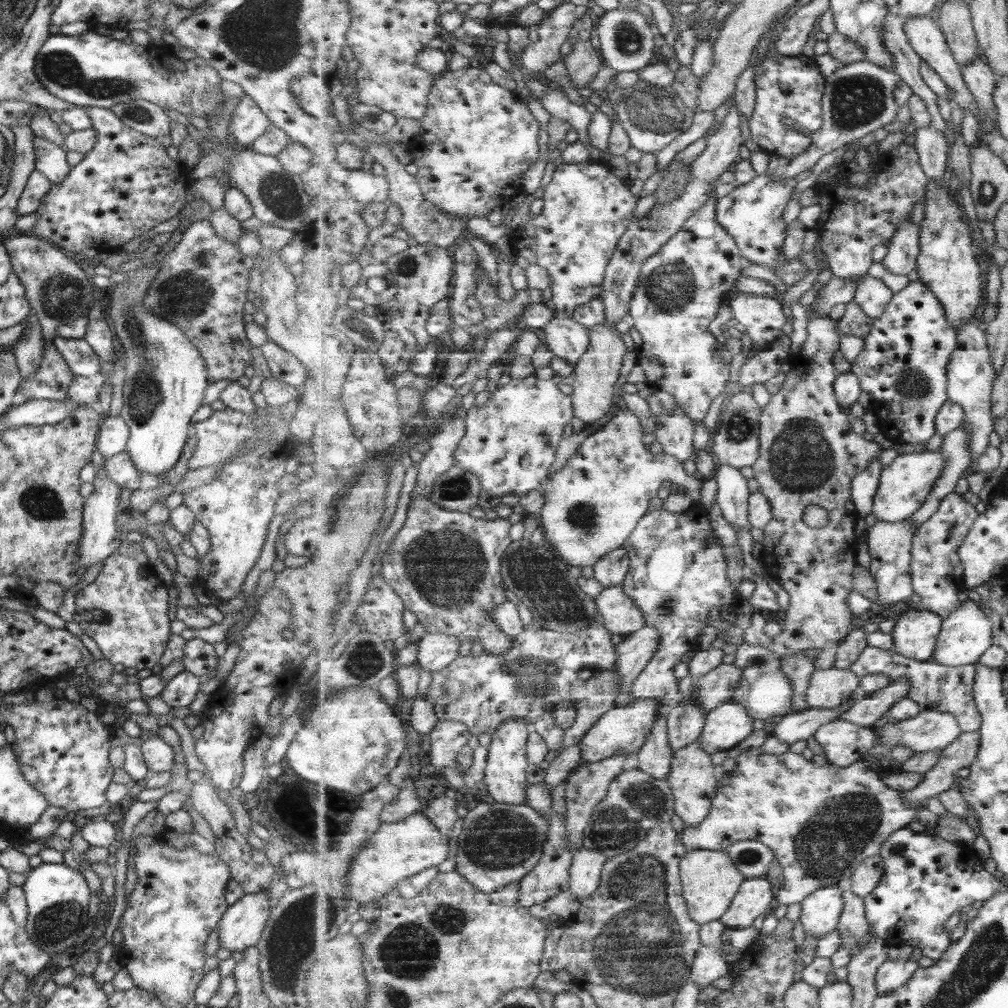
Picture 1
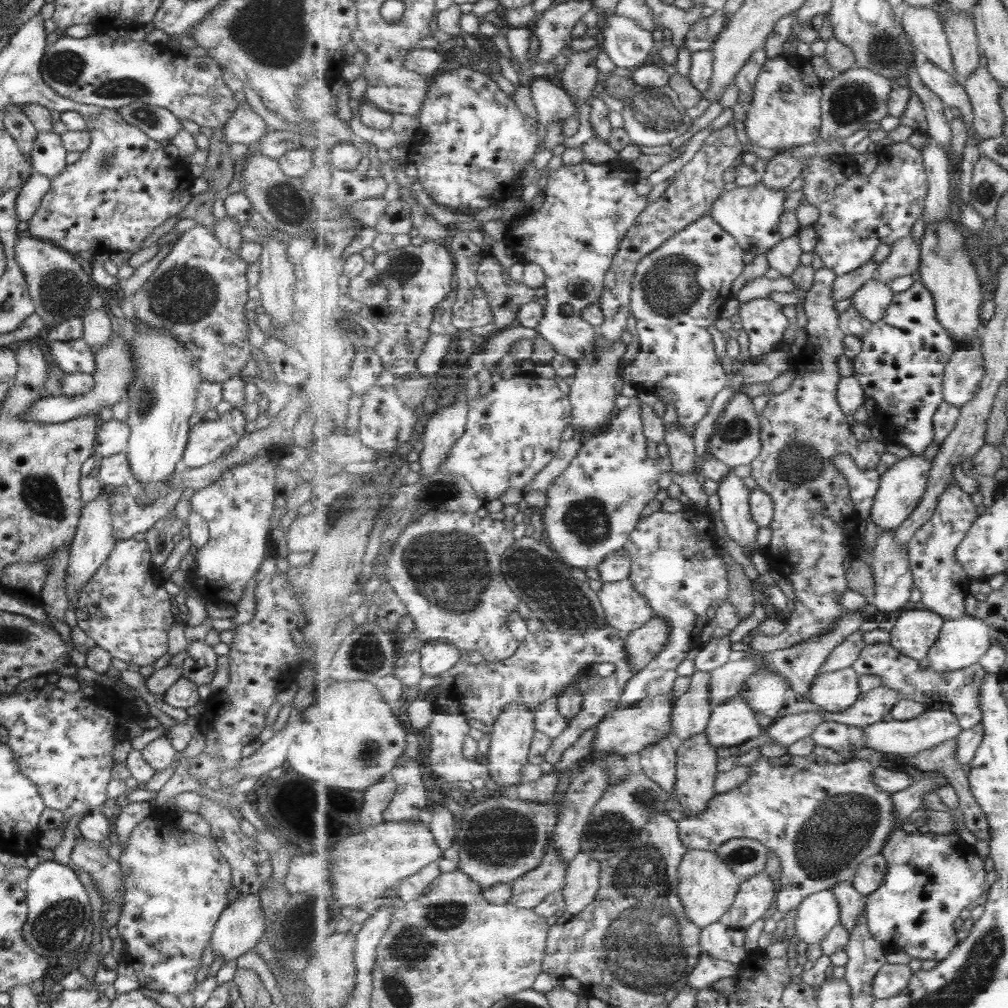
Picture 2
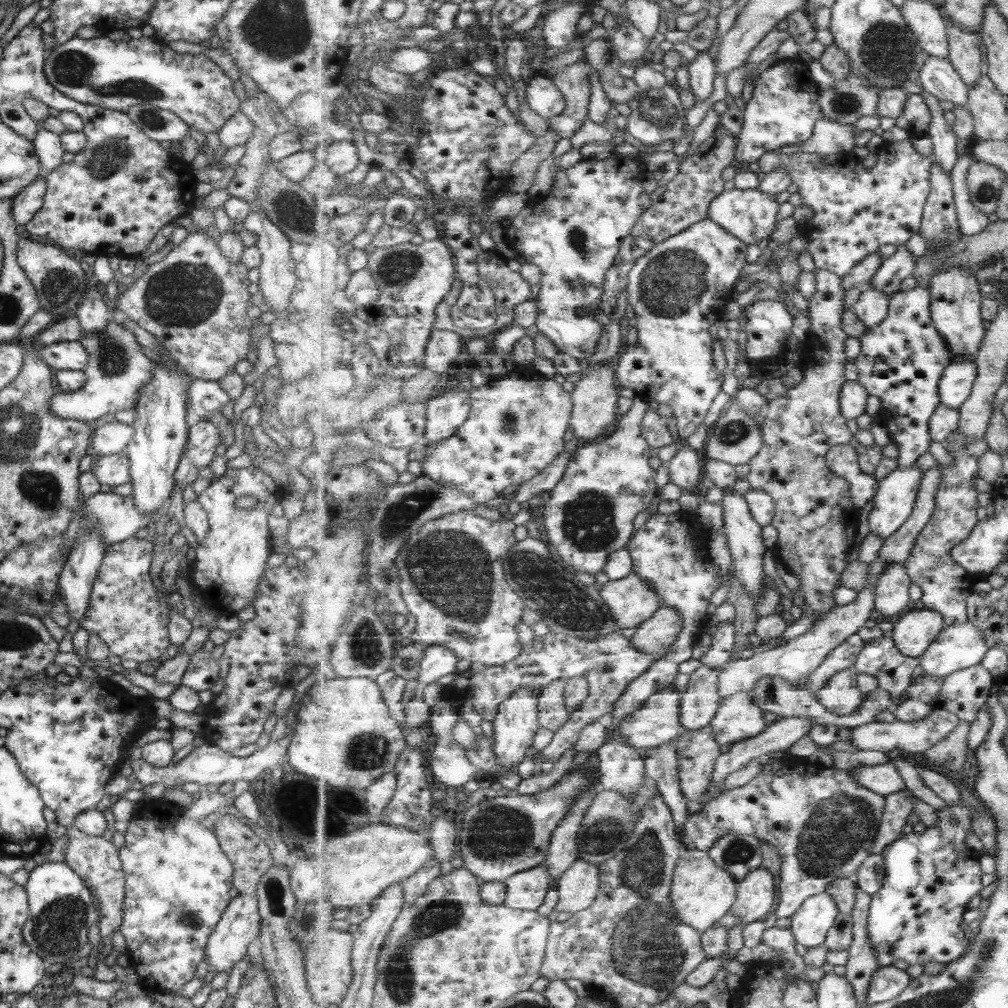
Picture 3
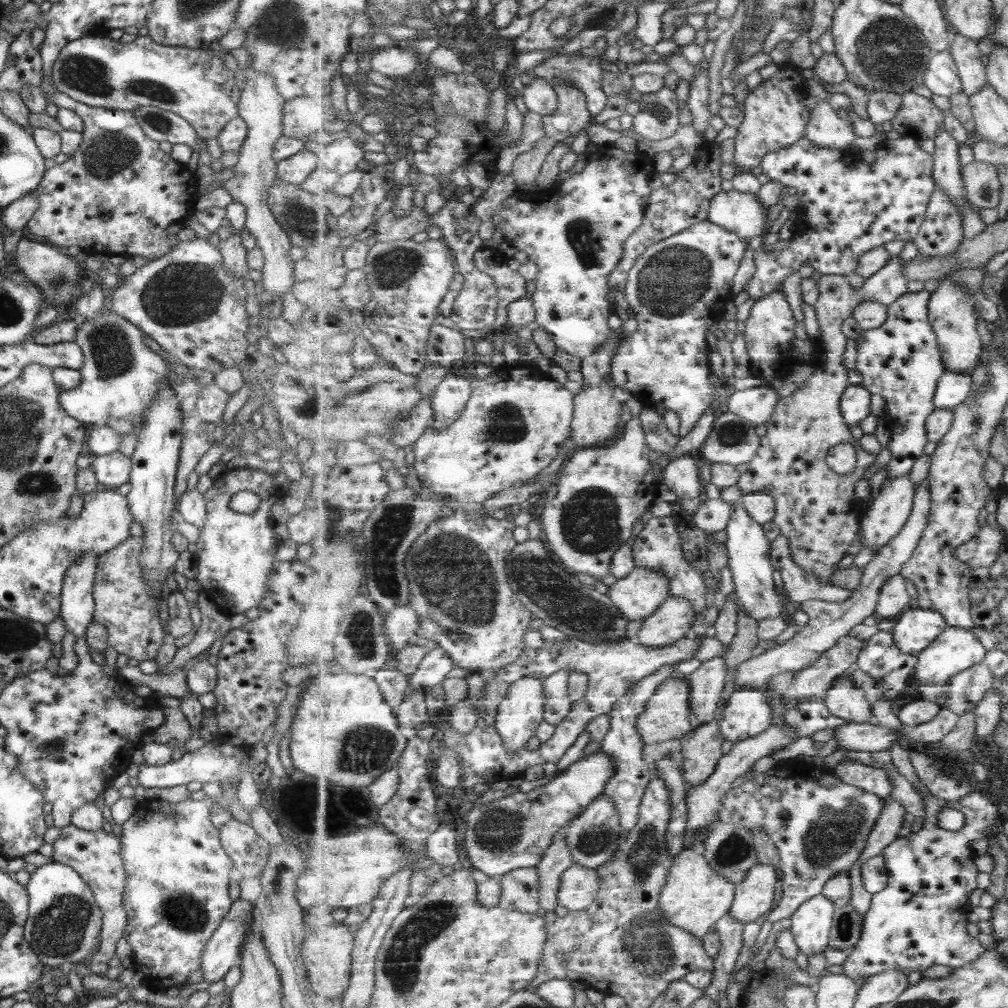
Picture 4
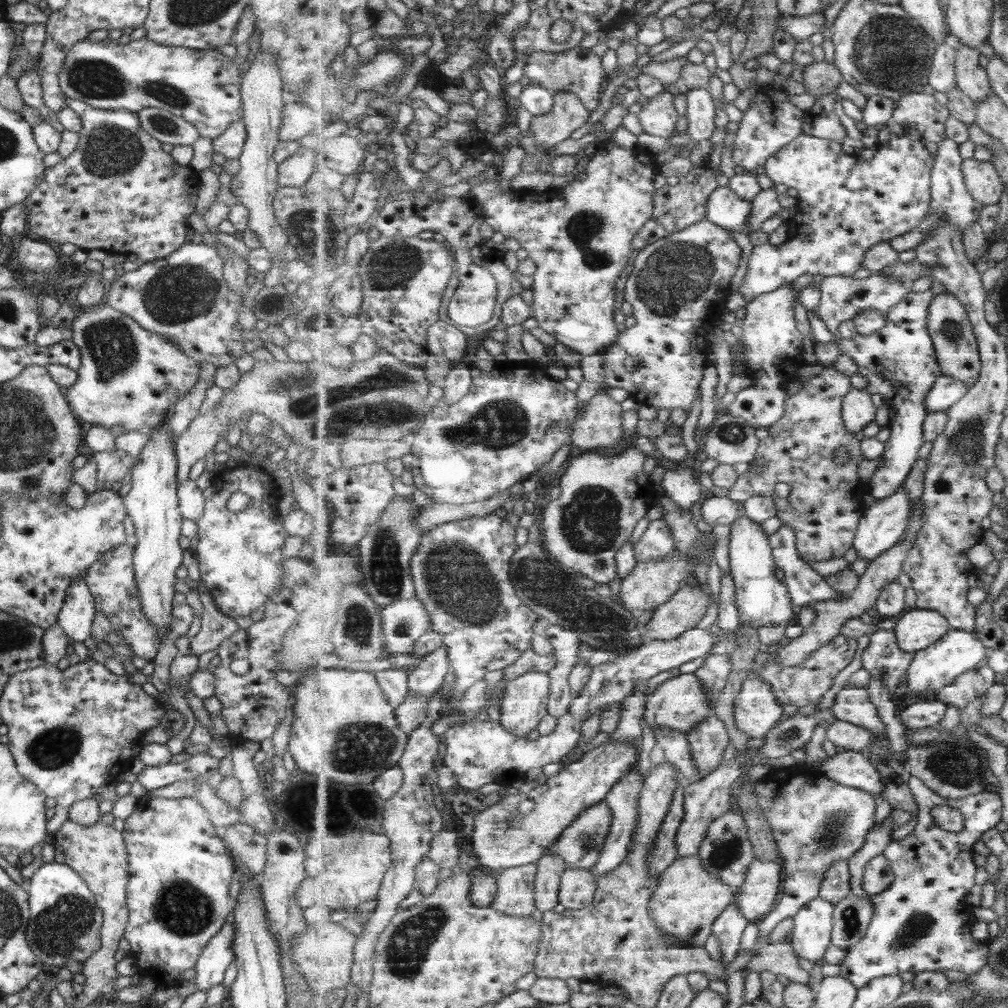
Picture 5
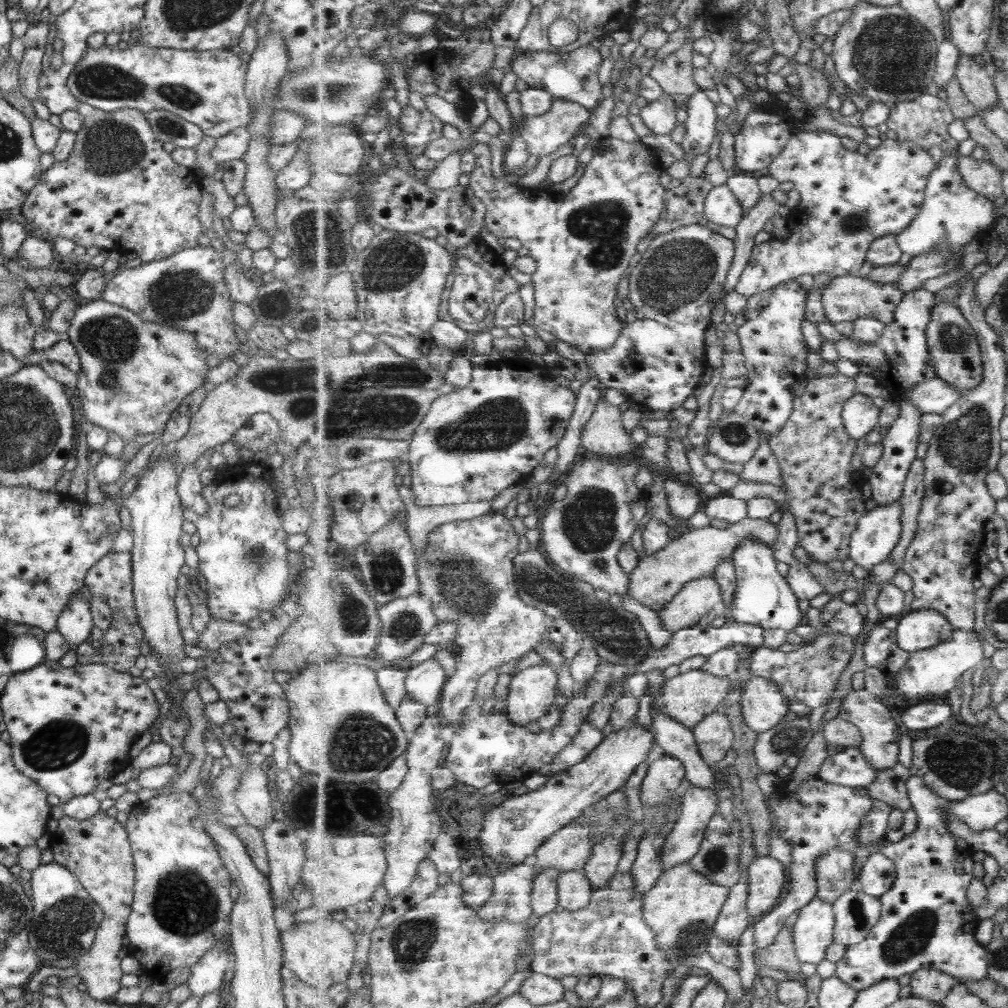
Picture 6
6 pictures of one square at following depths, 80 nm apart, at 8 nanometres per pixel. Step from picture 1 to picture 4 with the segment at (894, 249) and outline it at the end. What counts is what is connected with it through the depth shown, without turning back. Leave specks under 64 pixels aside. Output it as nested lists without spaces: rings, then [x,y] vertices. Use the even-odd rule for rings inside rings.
[[[898,256],[891,257],[879,272],[865,279],[859,289],[851,288],[846,275],[820,276],[817,281],[820,295],[814,309],[822,330],[821,366],[827,370],[815,368],[813,374],[792,395],[779,400],[775,416],[765,425],[767,430],[762,437],[761,447],[738,483],[744,495],[765,493],[775,499],[776,516],[773,521],[780,528],[780,534],[791,543],[794,561],[803,570],[814,573],[825,582],[832,580],[839,562],[858,537],[864,513],[860,508],[863,500],[853,492],[857,482],[877,462],[875,454],[861,448],[842,414],[843,394],[850,385],[848,370],[843,364],[847,335],[842,331],[842,324],[863,301],[877,301],[890,307],[901,298],[909,290],[904,263]],[[843,443],[849,443],[856,451],[857,465],[851,475],[839,475],[825,462],[827,452]]]

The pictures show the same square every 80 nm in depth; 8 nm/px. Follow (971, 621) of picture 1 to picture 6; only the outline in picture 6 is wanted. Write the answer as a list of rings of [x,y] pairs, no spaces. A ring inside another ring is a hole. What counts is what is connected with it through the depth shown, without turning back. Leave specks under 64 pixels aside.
[[[955,627],[950,641],[912,653],[912,657],[906,662],[906,665],[900,668],[899,673],[890,680],[896,681],[898,692],[901,692],[909,700],[922,698],[923,702],[929,702],[935,695],[943,700],[945,694],[947,696],[953,688],[959,687],[962,680],[961,676],[967,670],[975,669],[987,663],[981,645],[982,640],[979,638],[980,634],[975,631],[961,630]]]

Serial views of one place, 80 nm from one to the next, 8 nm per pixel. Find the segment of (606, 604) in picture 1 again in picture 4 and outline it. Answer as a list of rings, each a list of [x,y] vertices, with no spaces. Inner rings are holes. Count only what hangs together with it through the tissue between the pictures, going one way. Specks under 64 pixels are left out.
[[[636,566],[625,578],[615,581],[606,593],[629,620],[649,618],[670,597],[670,578],[646,566]]]

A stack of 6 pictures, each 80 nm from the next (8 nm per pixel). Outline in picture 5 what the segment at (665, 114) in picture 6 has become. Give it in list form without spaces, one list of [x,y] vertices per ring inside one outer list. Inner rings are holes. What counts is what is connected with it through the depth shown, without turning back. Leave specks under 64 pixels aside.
[[[668,91],[648,99],[637,116],[641,129],[653,136],[671,137],[676,132],[680,115],[675,110],[675,95]]]

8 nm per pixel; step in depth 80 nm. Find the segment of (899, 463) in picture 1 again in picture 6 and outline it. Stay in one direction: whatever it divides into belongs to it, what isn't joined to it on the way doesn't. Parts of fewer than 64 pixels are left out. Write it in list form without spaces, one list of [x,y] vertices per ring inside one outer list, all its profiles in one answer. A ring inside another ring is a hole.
[[[899,501],[867,511],[852,535],[850,558],[868,573],[884,563],[902,538],[902,514]]]

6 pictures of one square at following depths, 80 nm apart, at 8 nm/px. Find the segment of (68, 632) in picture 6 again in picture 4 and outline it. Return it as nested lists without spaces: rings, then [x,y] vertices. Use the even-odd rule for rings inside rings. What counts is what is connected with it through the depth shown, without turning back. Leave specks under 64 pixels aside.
[[[87,552],[64,570],[60,588],[60,617],[66,630],[75,637],[82,636],[91,622],[94,609],[92,597],[93,579],[96,571],[96,557]]]

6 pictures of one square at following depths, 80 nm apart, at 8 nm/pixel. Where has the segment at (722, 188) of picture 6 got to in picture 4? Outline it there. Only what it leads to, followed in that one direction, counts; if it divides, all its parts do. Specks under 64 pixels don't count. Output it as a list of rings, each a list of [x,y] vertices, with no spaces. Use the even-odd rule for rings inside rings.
[[[732,188],[715,194],[710,202],[708,219],[725,230],[738,234],[746,241],[766,232],[769,209],[759,202],[756,194]]]

